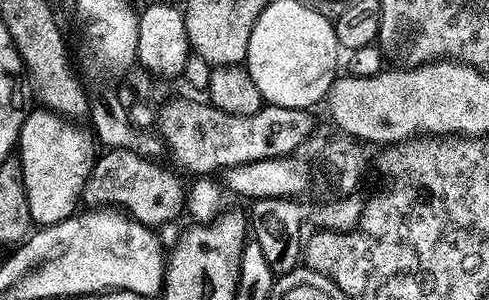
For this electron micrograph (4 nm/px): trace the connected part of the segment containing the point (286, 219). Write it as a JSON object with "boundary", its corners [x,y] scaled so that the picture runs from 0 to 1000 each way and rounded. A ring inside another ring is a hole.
{"boundary":[[[714,643],[667,673],[626,673],[595,657],[569,663],[532,663],[517,670],[515,707],[509,703],[507,740],[521,800],[536,827],[544,873],[552,877],[562,917],[597,907],[613,873],[618,853],[618,800],[609,787],[622,743],[632,740],[640,760],[667,773],[712,777],[734,757],[738,720],[748,677],[738,643]]]}

